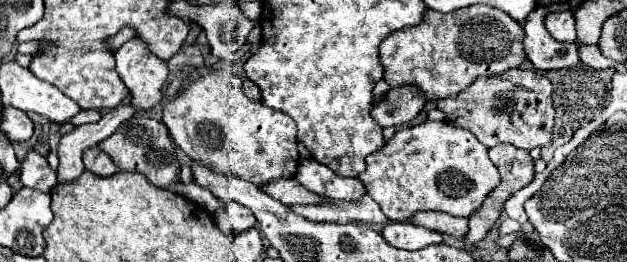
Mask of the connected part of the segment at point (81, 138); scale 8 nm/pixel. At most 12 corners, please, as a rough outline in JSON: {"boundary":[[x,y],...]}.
{"boundary":[[124,103],[98,123],[80,125],[58,145],[58,183],[84,171],[82,153],[134,115]]}

